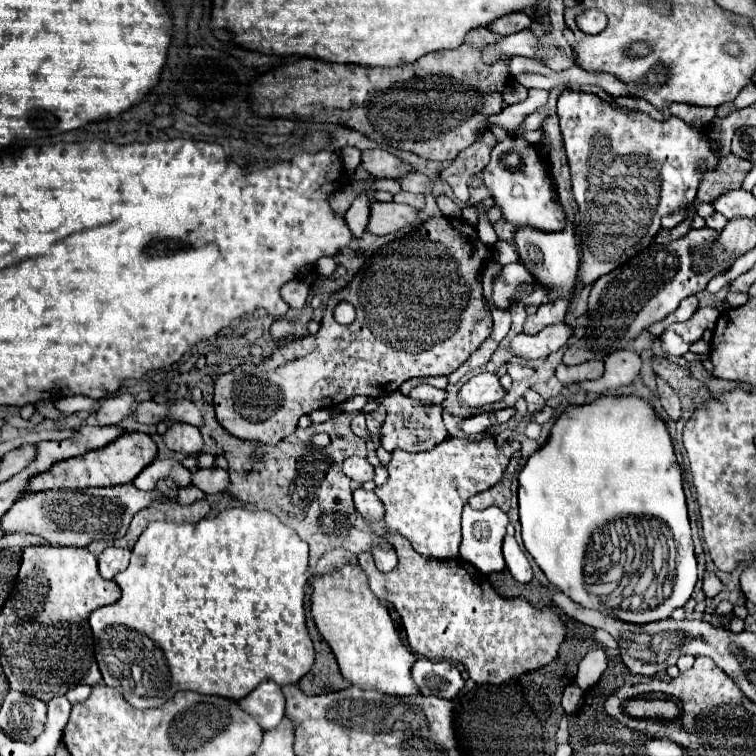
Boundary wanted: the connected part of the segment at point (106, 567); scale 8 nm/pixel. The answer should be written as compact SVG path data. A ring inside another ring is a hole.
M108 547L98 555L98 565L100 565L100 575L104 579L112 579L118 571L124 571L130 561L130 551L128 549L116 549Z

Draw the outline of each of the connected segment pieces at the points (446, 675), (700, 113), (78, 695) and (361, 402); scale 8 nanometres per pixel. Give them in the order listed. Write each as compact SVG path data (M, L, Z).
M418 657L412 667L412 679L420 687L422 695L434 695L442 699L452 699L464 687L460 671L444 659L432 661Z
M670 103L668 109L672 115L680 115L684 121L694 125L706 125L716 117L716 107L690 107L684 103Z
M76 685L76 687L69 689L66 693L66 698L73 705L75 703L85 701L91 693L91 686Z
M356 395L356 397L348 399L348 401L344 401L344 403L342 403L342 409L344 409L346 413L350 413L350 411L362 411L367 402L367 397Z

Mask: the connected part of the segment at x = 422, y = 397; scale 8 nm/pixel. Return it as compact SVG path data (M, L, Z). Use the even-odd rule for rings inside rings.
M418 385L414 387L414 391L410 391L406 395L408 399L416 399L422 401L422 405L430 405L430 403L440 403L444 399L444 393L440 389L434 389L430 385Z

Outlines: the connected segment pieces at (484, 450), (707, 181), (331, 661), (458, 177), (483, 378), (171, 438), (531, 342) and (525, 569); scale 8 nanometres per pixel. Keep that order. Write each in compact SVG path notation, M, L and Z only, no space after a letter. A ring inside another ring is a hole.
M454 437L422 453L406 453L402 449L392 451L392 461L386 465L388 481L374 489L378 499L386 505L386 515L382 521L368 525L378 537L386 537L388 533L406 537L412 549L420 555L458 559L462 507L472 495L490 489L502 479L510 455L518 449L520 443L514 439L498 449L494 437L476 443Z
M732 153L722 157L718 167L704 175L702 185L698 189L698 201L700 203L714 203L722 193L728 193L732 189L740 189L740 185L750 169L752 169L752 163L746 159L740 159Z
M306 621L306 625L308 625L308 633L314 641L314 647L316 647L316 661L314 661L310 673L306 673L300 679L298 687L306 695L320 695L320 693L346 689L350 683L346 683L346 679L340 677L340 669L336 665L336 659L334 659L332 651L328 649L328 643L318 633L314 621Z
M486 131L482 135L482 139L474 141L468 149L464 149L456 159L454 163L448 167L448 169L442 169L440 171L440 177L444 181L450 183L456 199L460 203L466 203L470 193L468 193L468 181L472 177L476 177L476 173L480 173L486 165L488 165L488 159L490 159L490 153L496 145L496 137L492 131Z
M478 373L462 385L458 391L458 403L464 407L484 407L502 401L504 395L506 391L494 373Z
M174 423L162 437L166 447L184 455L198 455L204 447L198 427L188 423Z
M566 323L550 325L550 327L544 327L536 335L528 335L528 333L516 335L510 341L508 351L516 357L522 357L522 359L548 357L548 355L556 353L560 347L564 347L570 335L572 335L572 329Z
M506 535L502 549L504 549L506 567L512 573L512 577L518 583L528 583L532 579L532 567L530 567L530 561L528 561L524 549L518 545L518 541L512 535Z

